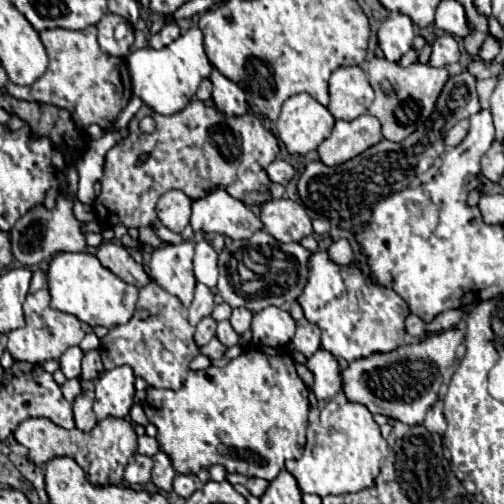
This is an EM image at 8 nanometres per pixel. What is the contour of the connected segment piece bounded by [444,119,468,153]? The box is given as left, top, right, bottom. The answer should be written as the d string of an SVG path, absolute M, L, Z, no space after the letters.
M462 119L462 121L458 121L458 123L446 133L446 137L444 137L444 153L446 153L448 149L452 149L454 145L458 145L458 143L466 137L466 133L468 133L468 119Z

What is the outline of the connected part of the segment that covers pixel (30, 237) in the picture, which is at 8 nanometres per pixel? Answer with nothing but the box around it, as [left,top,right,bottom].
[10,169,86,267]

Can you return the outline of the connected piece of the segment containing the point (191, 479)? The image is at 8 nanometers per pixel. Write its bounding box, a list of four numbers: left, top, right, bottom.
[174,475,200,499]

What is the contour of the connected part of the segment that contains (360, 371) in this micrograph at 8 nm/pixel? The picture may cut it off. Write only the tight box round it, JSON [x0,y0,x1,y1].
[340,329,464,425]

